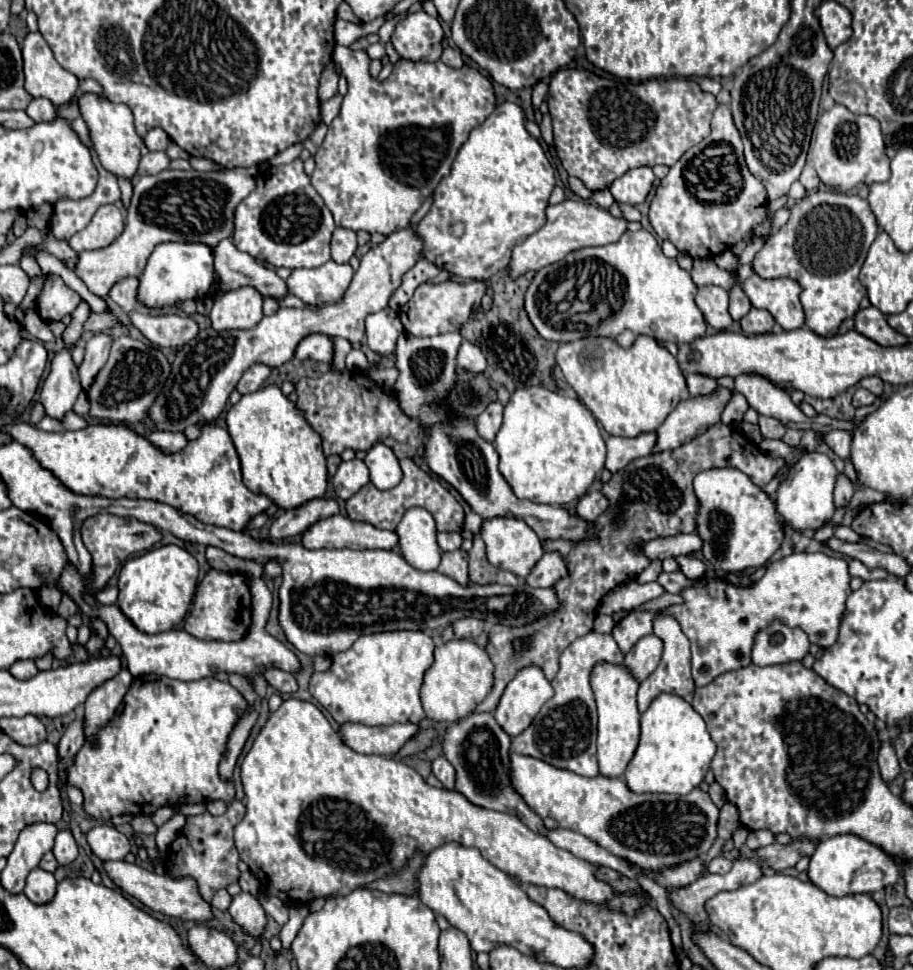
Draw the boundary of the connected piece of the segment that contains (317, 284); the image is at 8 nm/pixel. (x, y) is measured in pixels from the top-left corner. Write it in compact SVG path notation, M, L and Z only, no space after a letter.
M330 259L314 269L294 269L286 283L290 293L300 297L304 303L334 305L342 301L346 289L350 287L352 275L354 271L348 263L338 265Z

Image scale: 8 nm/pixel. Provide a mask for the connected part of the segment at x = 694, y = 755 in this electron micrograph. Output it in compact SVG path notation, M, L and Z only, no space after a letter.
M658 695L642 713L640 743L624 777L634 793L678 793L686 795L704 781L716 743L712 741L704 719L678 695Z

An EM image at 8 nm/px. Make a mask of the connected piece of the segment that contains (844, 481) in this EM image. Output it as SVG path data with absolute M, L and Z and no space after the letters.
M840 473L838 483L836 483L836 489L834 489L834 507L836 509L848 507L850 501L852 501L852 495L854 495L854 487L852 487L850 479L844 473Z

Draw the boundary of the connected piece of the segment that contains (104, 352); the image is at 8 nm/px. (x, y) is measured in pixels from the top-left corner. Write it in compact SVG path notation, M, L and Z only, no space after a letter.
M98 333L94 335L88 343L86 343L86 355L82 365L78 367L80 371L80 379L82 379L82 387L88 389L90 383L94 381L94 375L102 369L102 365L106 363L108 355L110 355L110 347L112 347L112 335L108 333Z

